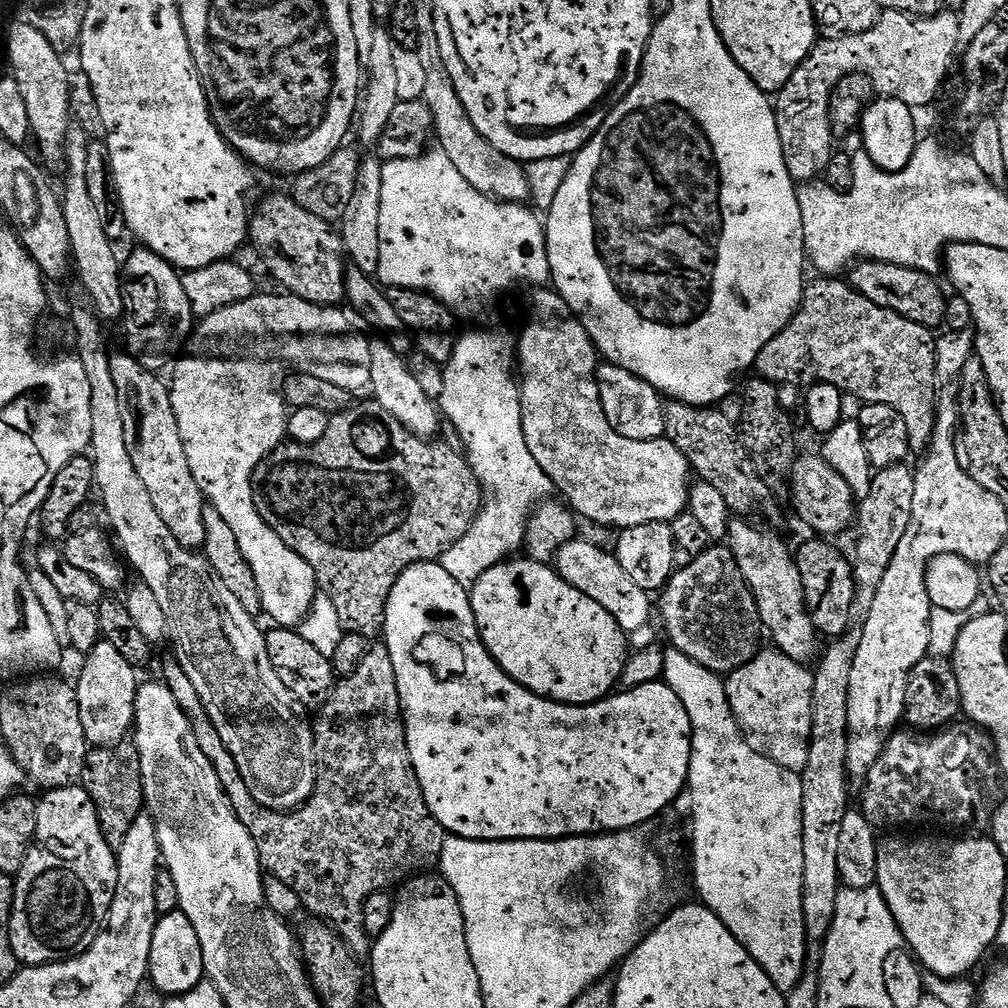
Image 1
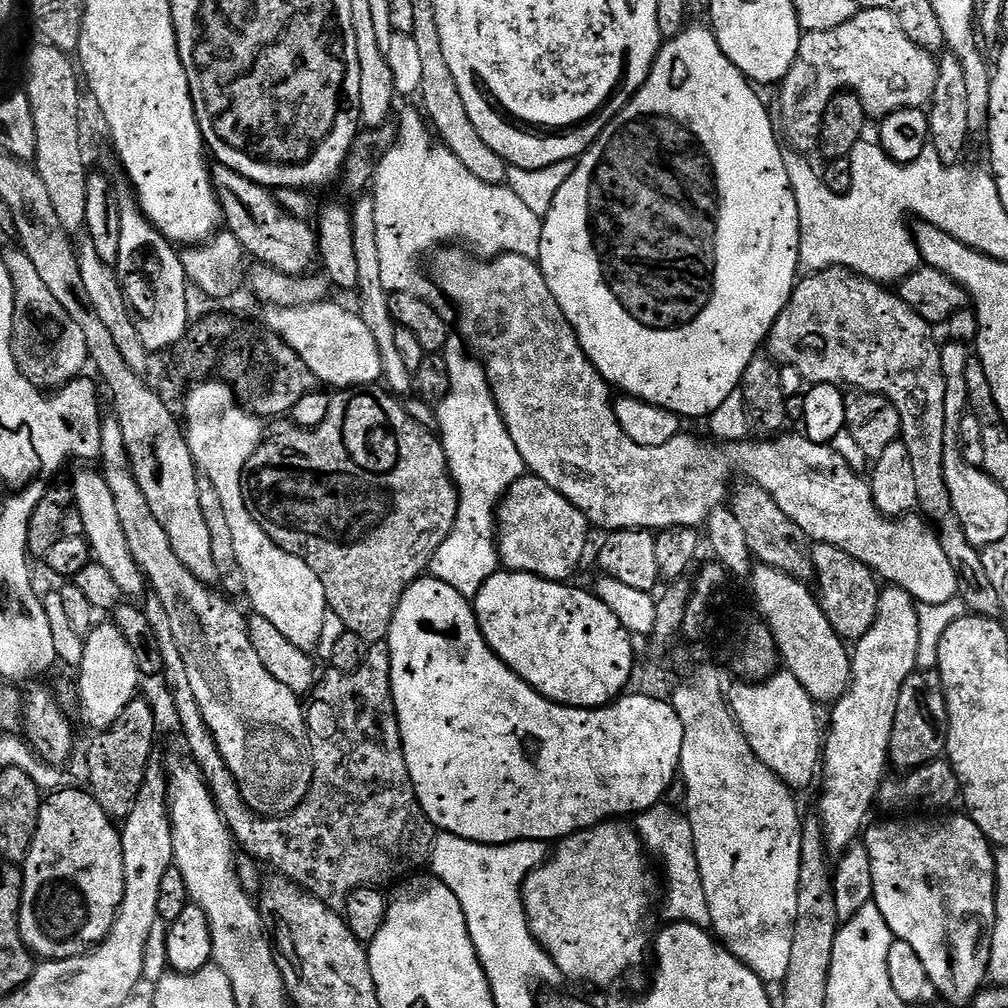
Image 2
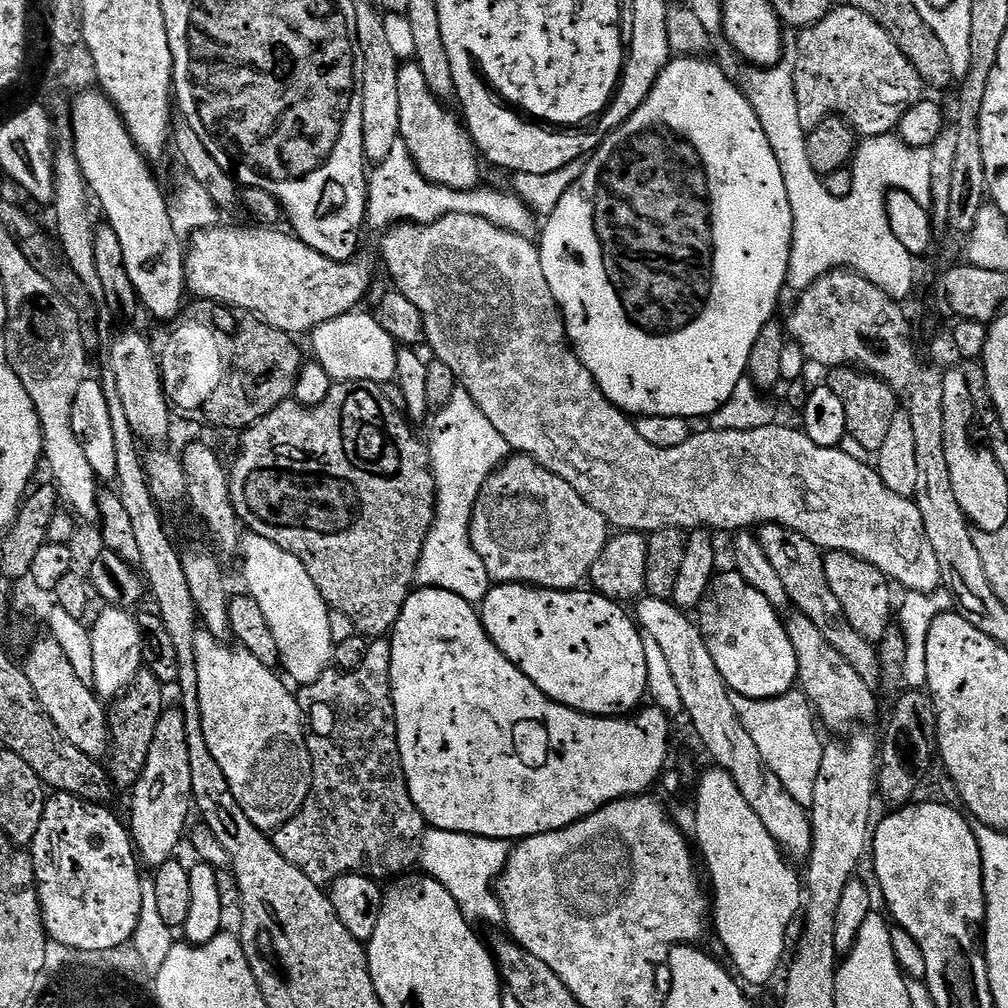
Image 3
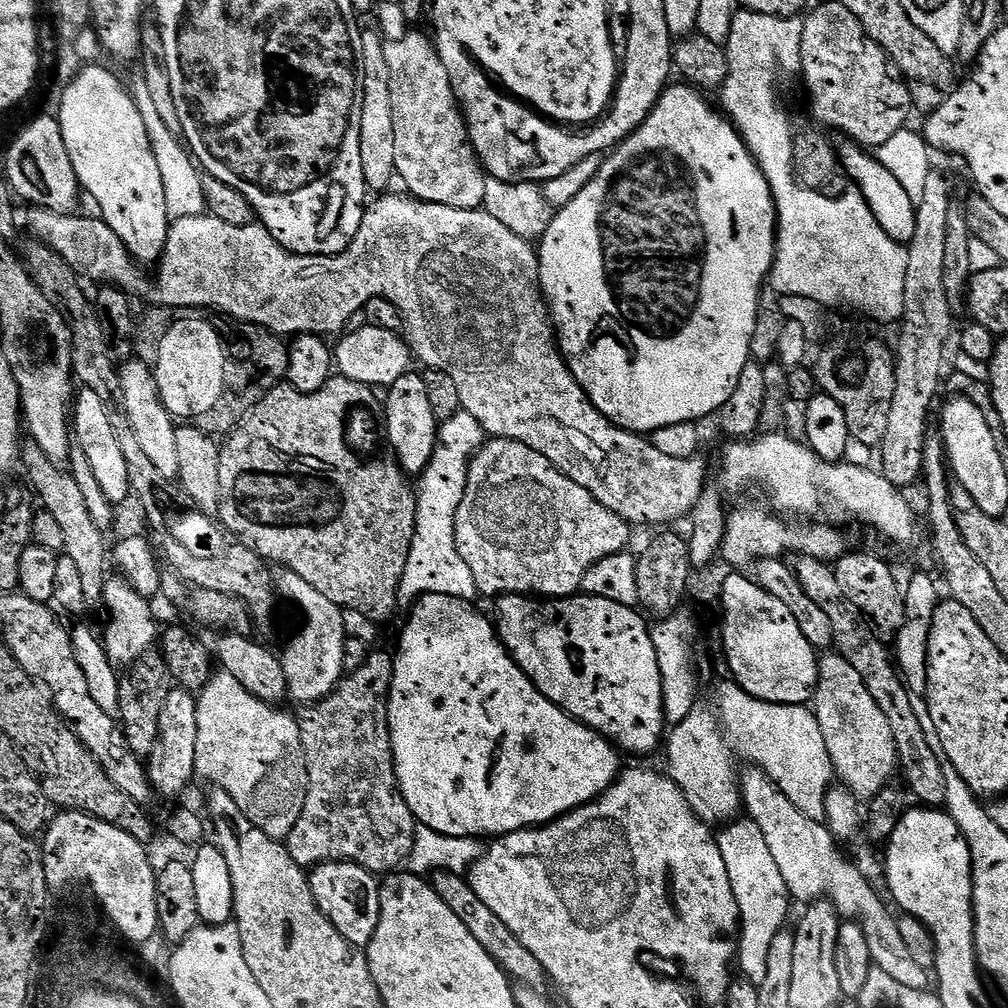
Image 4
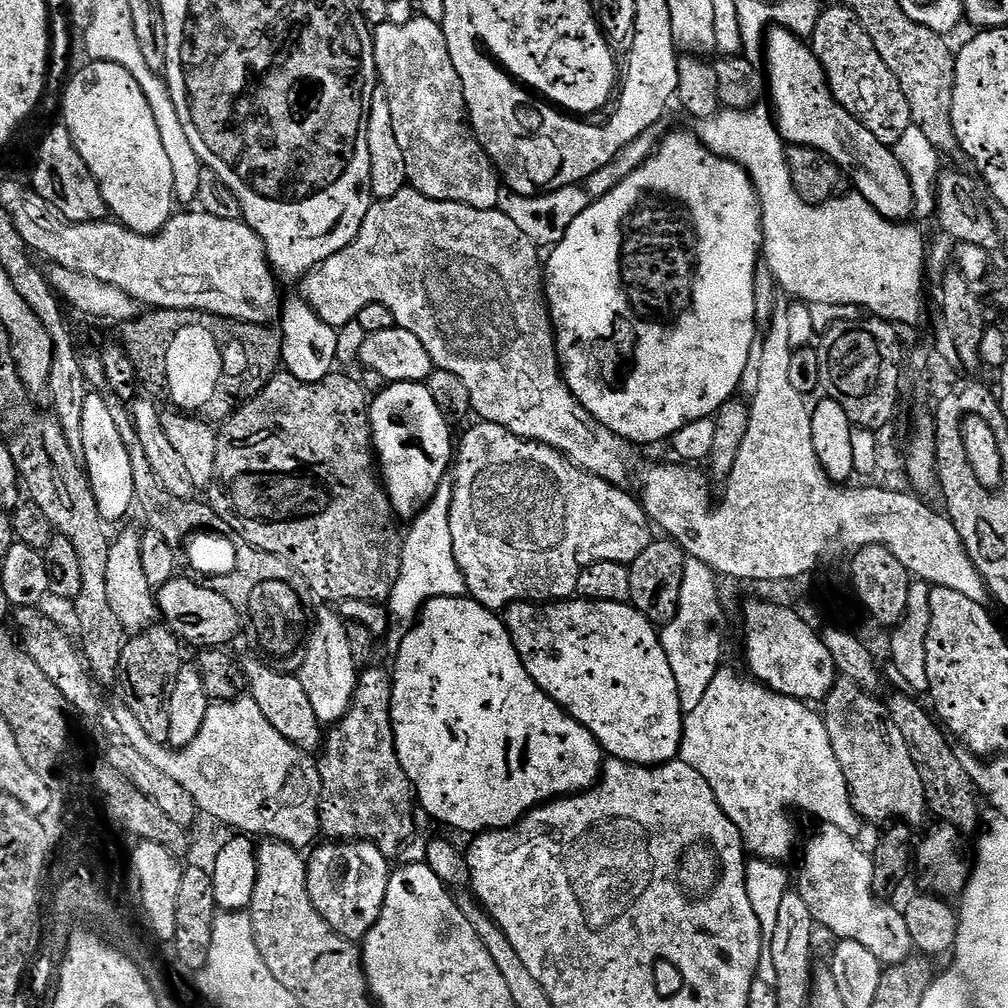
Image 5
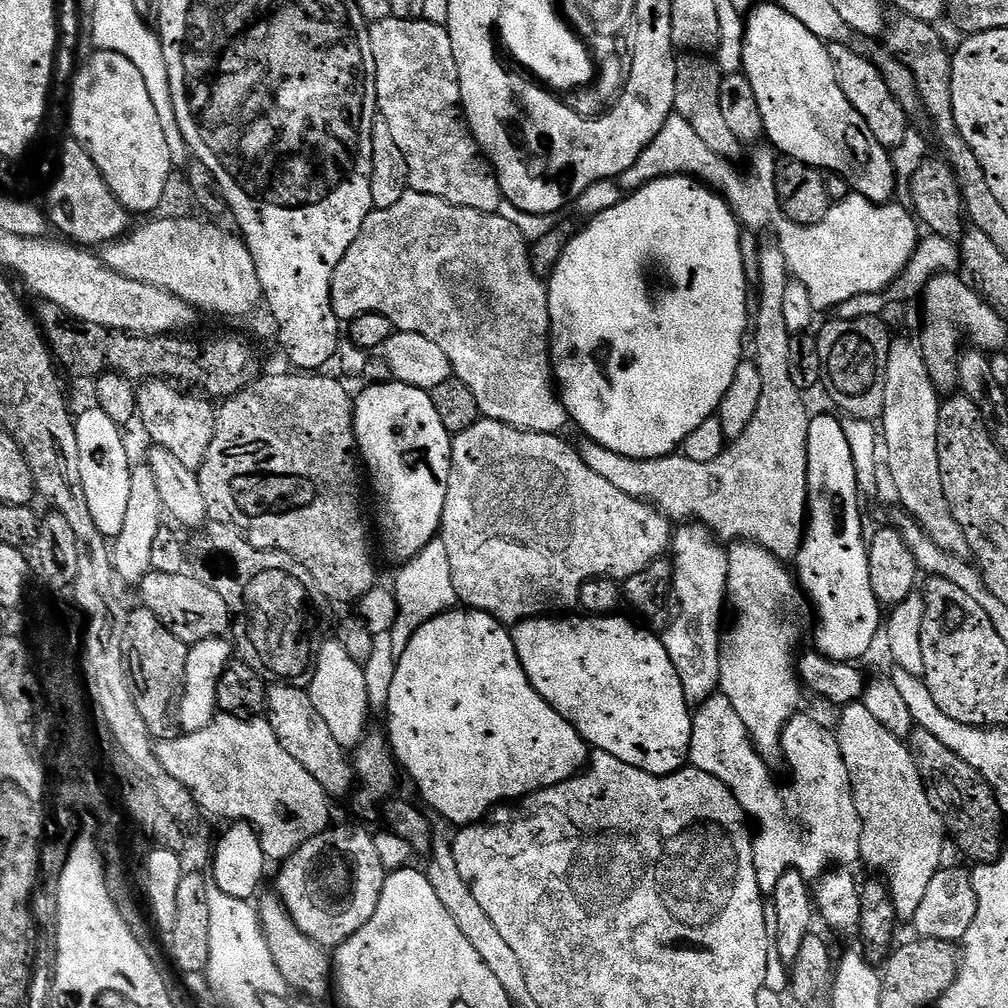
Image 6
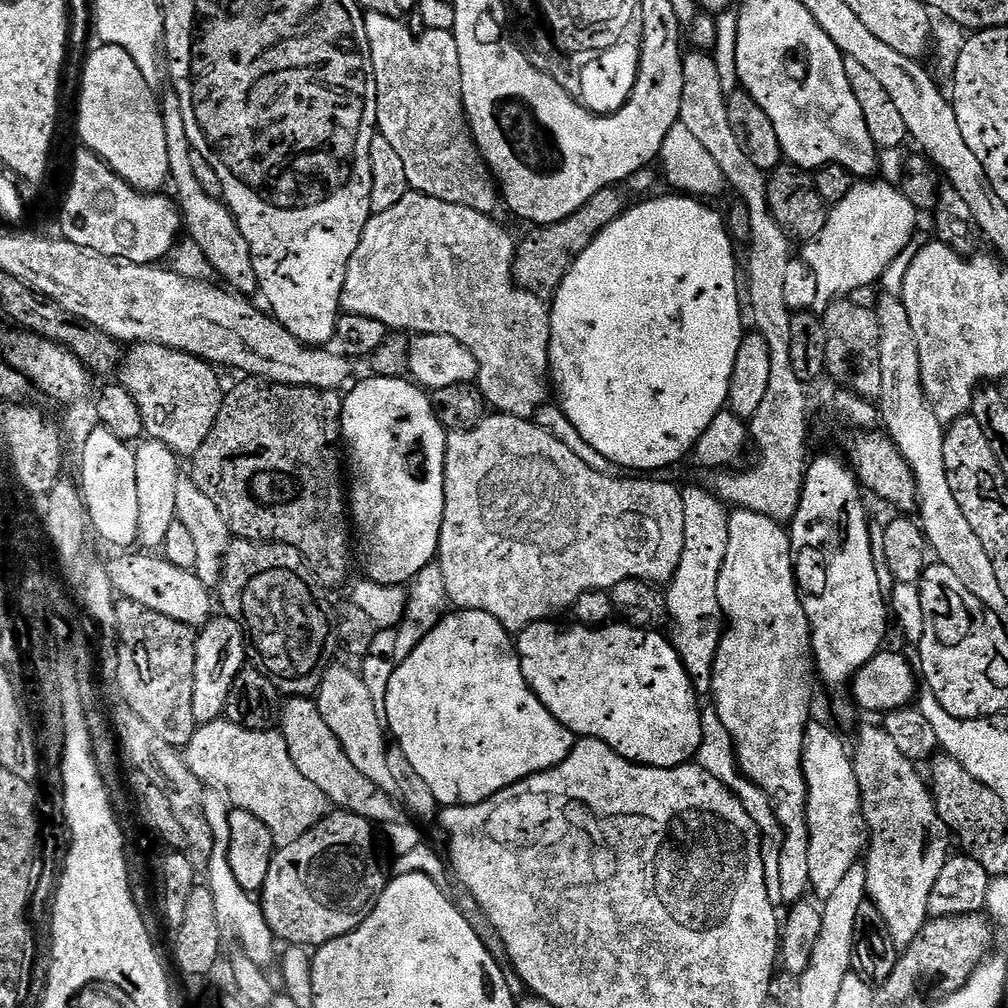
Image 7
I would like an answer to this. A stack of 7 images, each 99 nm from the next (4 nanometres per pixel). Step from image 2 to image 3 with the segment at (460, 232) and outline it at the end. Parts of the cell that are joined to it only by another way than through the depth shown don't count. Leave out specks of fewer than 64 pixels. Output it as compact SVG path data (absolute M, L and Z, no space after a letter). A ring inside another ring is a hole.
M401 142L394 146L394 150L390 150L389 157L371 169L368 177L366 224L369 229L387 230L401 222L429 224L450 214L474 214L486 218L486 222L494 222L494 226L507 232L529 238L537 235L538 217L520 201L519 196L511 191L499 192L496 188L484 187L477 186L471 188L469 192L459 192L430 182L416 169L411 154Z

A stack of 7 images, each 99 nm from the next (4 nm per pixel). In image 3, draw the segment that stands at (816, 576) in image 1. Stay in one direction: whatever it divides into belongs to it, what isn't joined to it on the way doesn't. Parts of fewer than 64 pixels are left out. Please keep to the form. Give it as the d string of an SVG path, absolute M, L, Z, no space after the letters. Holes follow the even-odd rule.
M825 551L824 565L826 582L830 582L830 590L834 590L838 602L842 602L842 610L846 610L850 626L854 626L862 638L873 642L881 640L894 624L893 585L888 577L882 574L882 570L878 570L878 566L870 566L870 562L845 552Z

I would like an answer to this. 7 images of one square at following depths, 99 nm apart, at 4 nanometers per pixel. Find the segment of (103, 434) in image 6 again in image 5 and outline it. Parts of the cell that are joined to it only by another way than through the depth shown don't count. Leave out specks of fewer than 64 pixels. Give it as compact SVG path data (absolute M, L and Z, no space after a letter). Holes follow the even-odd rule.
M90 394L86 398L82 422L86 433L86 468L94 474L98 510L106 522L120 520L134 508L134 470L130 470L130 454L126 454L122 434L118 434L118 426L114 426L114 417L110 415L110 406L103 395Z

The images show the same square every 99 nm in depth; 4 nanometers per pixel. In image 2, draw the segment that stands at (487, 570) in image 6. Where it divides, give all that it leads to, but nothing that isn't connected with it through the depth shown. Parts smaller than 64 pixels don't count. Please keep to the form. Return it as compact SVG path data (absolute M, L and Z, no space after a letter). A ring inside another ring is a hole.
M531 474L518 477L496 510L500 563L509 572L525 572L543 580L568 582L588 548L588 519L554 486Z

